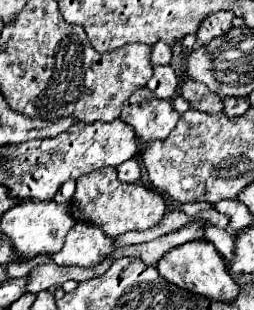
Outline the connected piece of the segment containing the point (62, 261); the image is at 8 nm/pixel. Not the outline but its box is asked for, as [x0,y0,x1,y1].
[50,221,116,267]

